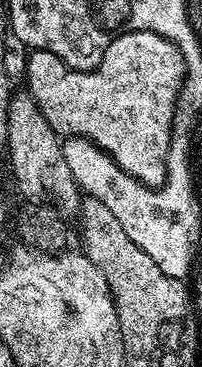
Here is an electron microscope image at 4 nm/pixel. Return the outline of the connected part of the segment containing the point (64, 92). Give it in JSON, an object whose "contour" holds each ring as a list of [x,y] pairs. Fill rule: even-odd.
{"contour":[[[125,31],[111,41],[111,44],[107,47],[106,55],[93,71],[77,71],[74,68],[70,68],[68,64],[65,64],[60,57],[51,51],[34,49],[29,54],[30,56],[26,59],[26,83],[30,86],[27,87],[28,93],[33,96],[40,113],[44,113],[44,121],[48,121],[48,125],[52,125],[52,129],[59,137],[85,137],[89,142],[97,143],[103,148],[110,149],[110,146],[118,139],[118,119],[122,119],[122,155],[120,154],[122,168],[134,179],[140,180],[146,187],[160,187],[165,183],[176,102],[178,102],[179,91],[183,88],[183,79],[186,78],[186,62],[177,45],[151,31]]]}

